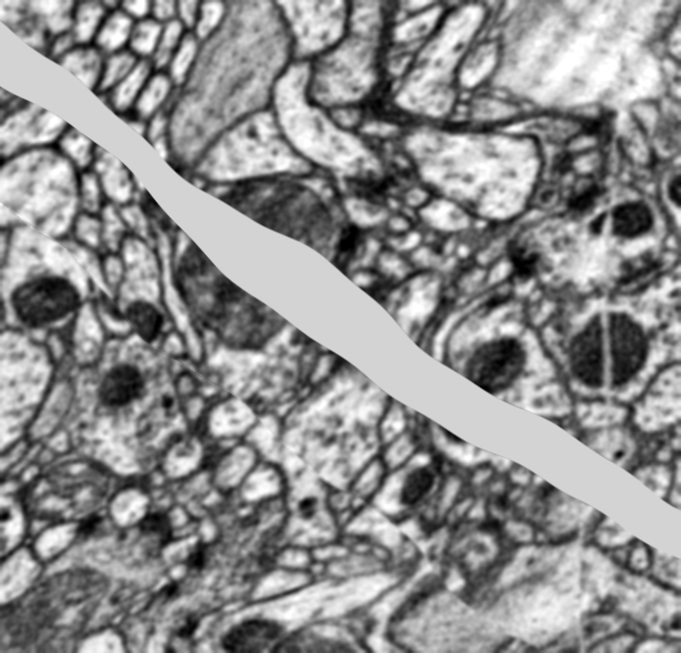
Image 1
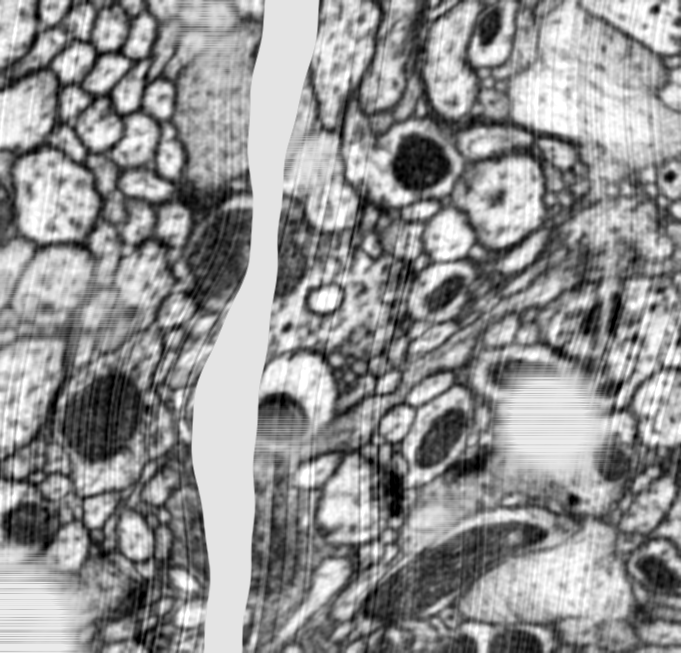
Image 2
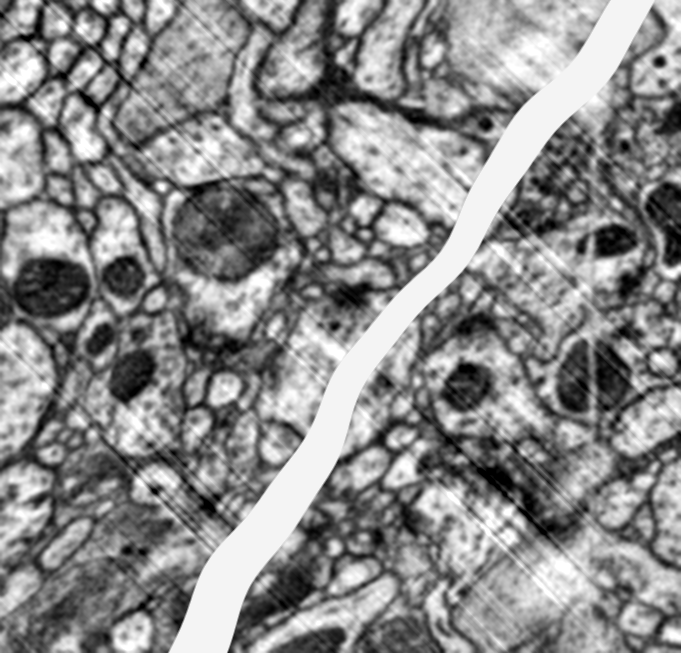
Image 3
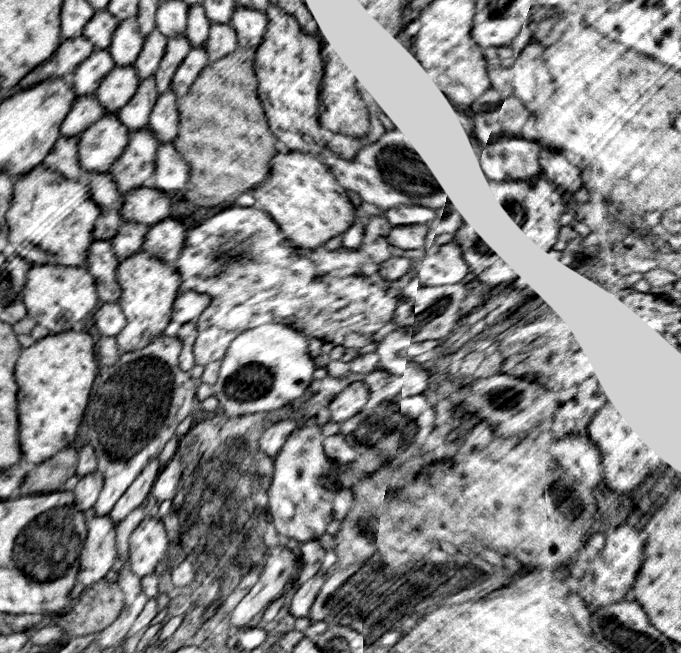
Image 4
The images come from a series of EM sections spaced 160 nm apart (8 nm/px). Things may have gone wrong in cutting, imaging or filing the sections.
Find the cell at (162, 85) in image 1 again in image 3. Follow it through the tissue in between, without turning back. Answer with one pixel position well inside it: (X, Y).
(95, 92)

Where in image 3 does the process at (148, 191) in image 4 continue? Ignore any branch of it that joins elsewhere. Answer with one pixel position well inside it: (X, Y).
(74, 123)

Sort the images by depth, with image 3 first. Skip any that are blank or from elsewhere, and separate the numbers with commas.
3, 1, 2, 4

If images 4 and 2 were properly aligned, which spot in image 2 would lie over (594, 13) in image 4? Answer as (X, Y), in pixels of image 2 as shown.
(588, 0)

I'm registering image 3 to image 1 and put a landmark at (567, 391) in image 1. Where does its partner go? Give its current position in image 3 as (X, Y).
(552, 412)

